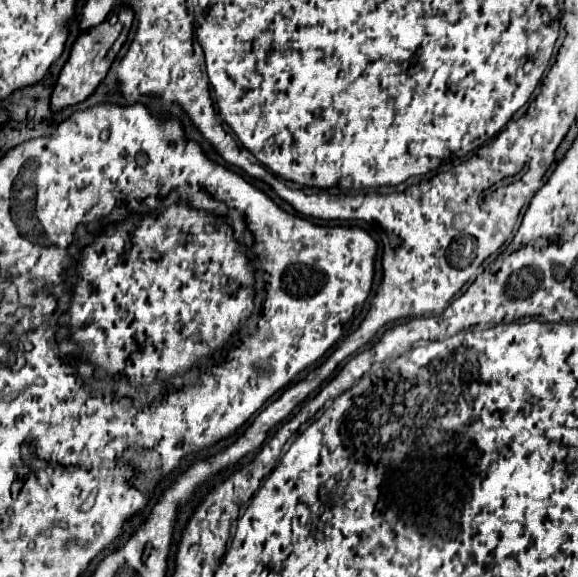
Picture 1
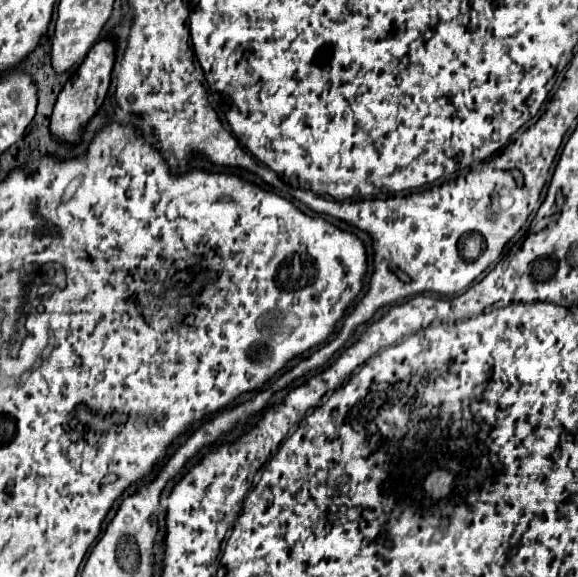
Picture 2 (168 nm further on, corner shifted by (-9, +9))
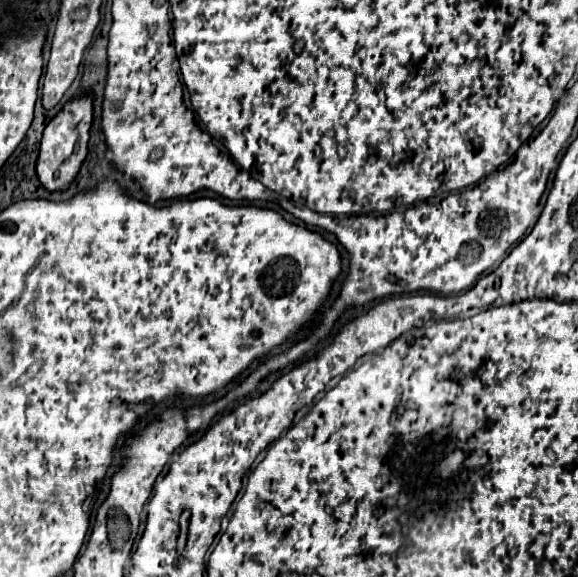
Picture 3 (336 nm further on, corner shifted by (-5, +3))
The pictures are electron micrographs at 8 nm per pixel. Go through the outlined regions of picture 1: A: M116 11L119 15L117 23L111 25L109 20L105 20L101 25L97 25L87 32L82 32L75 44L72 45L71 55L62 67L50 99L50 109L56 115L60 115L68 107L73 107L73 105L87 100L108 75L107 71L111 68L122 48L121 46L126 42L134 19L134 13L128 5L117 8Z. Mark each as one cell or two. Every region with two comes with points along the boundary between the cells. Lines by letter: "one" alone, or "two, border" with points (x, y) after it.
A: one

